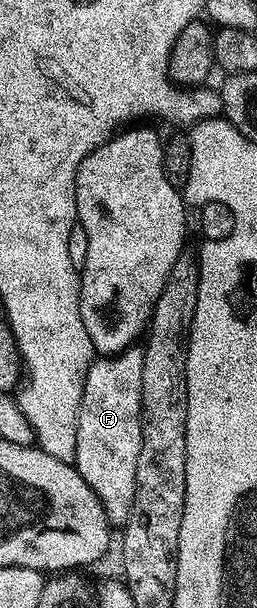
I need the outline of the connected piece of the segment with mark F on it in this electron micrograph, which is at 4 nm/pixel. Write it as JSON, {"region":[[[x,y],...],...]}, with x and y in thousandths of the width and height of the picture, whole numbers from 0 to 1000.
{"region":[[[506,571],[451,584],[409,584],[366,592],[339,610],[323,656],[307,663],[300,691],[300,752],[307,781],[370,808],[428,865],[482,867],[502,860],[533,806],[533,763],[549,740],[549,645],[556,643],[560,572]]]}

